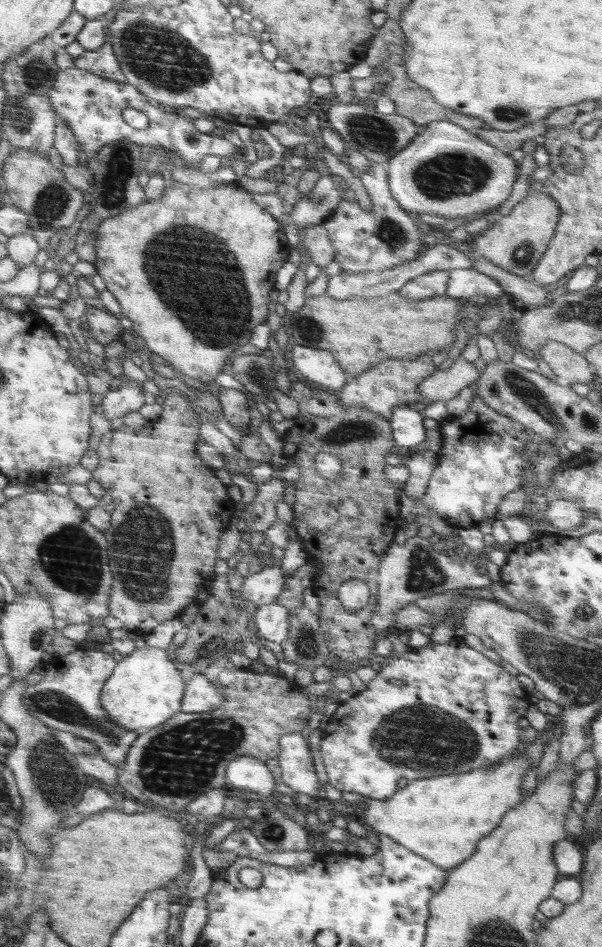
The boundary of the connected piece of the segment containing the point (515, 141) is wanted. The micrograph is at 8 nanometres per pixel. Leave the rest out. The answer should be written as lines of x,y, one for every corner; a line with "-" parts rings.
543,119
512,132
504,132
503,130
490,128
488,128
488,130
482,130
482,128
480,128
480,130
476,130
473,134
481,137
482,140
489,141
489,144
501,149
502,152
514,152
514,150
521,148
525,140
542,136
547,130
545,119

